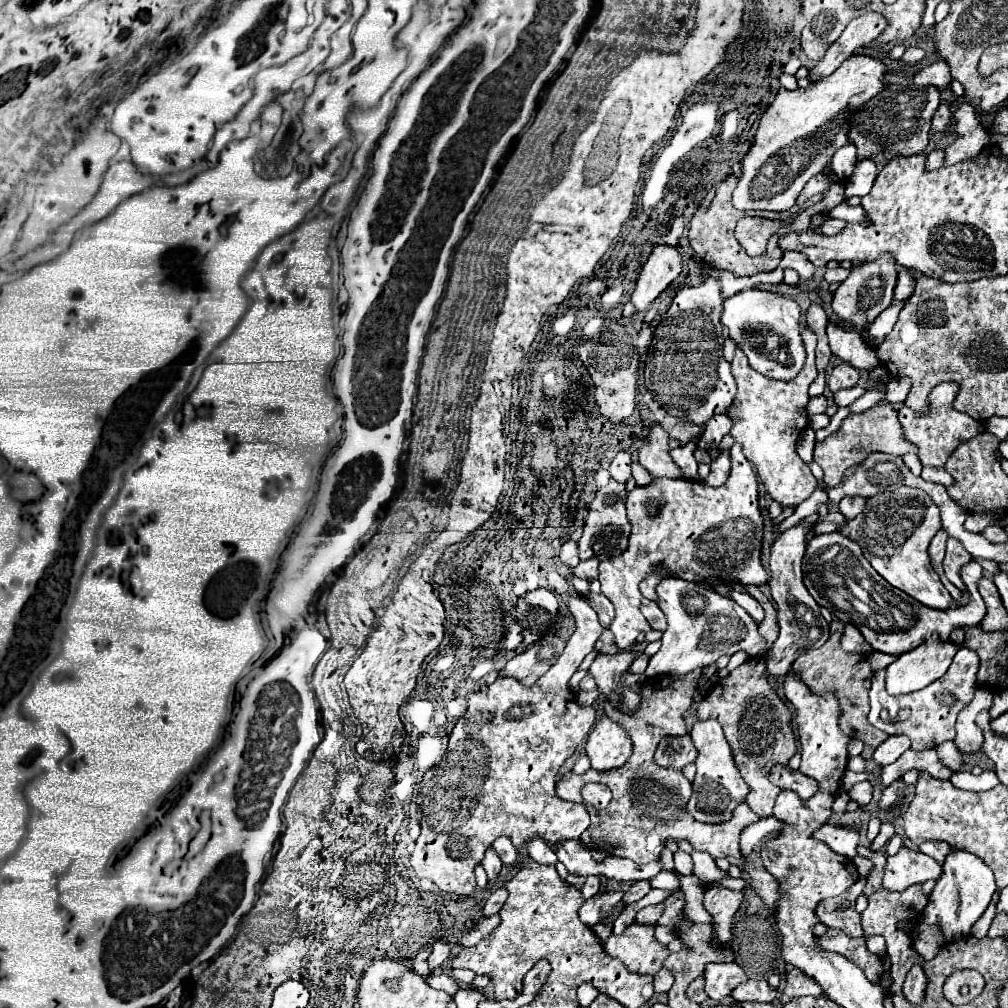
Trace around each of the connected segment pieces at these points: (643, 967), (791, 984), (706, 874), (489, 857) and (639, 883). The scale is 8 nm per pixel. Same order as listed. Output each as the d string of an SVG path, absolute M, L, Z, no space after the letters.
M630 924L620 936L612 934L604 942L608 956L620 960L630 972L656 974L664 960L672 954L668 946L656 942L654 928L642 924Z
M788 966L786 988L782 990L782 996L780 996L780 1000L784 1004L788 1000L792 1000L794 996L820 996L820 994L822 994L822 990L816 990L816 980L812 980L810 976L800 972L798 968Z
M694 850L692 860L694 860L694 876L698 876L702 882L708 884L708 882L720 882L720 880L728 878L728 872L716 866L716 860L712 854Z
M489 848L481 862L490 880L499 876L503 863L493 848Z
M636 880L636 882L632 882L632 884L628 886L628 890L626 890L626 894L624 894L622 902L624 902L624 904L638 902L638 900L640 900L640 898L644 898L650 890L652 890L652 886L650 886L650 882L648 882L648 880Z

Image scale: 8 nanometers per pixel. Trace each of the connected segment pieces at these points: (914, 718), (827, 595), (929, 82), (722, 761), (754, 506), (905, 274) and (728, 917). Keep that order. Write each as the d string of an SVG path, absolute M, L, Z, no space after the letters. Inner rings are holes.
M960 648L954 656L952 666L948 668L948 672L938 678L936 682L932 682L930 686L926 686L924 690L916 692L916 694L906 694L906 696L890 696L886 691L885 685L885 669L874 672L871 678L870 689L870 714L868 714L868 722L878 728L888 732L890 736L898 736L904 734L910 738L912 742L912 750L926 750L926 748L934 748L938 742L946 742L946 740L954 740L956 732L954 732L954 722L958 712L974 698L974 690L976 690L976 670L978 670L978 656L976 652L972 652L970 648ZM882 708L910 708L910 718L904 722L884 722L878 718Z
M975 560L968 562L960 570L960 578L966 584L970 600L966 606L956 606L948 610L934 610L912 596L904 594L902 590L892 588L888 582L804 582L808 592L814 600L828 608L840 622L848 622L860 630L864 640L872 646L872 650L886 652L886 654L904 654L922 642L926 642L932 634L938 634L942 642L950 640L950 634L956 628L970 628L980 626L986 614L984 600L978 592L978 580L982 578L982 566Z
M942 60L922 68L916 76L914 76L914 84L918 86L936 86L936 88L946 88L950 84L952 76L950 76L950 66L944 64Z
M696 720L690 730L690 738L698 750L698 758L696 758L698 770L696 770L696 778L692 782L694 794L692 794L686 810L698 822L724 822L732 816L732 810L740 802L744 802L744 798L748 794L748 784L736 770L730 746L716 720Z
M734 444L730 448L732 456L732 470L722 486L708 486L700 480L672 480L672 478L656 478L648 486L636 486L628 498L626 498L626 510L632 524L632 534L628 540L628 548L620 556L612 556L598 566L598 580L602 584L602 594L614 604L616 616L608 630L614 634L614 642L620 650L628 650L638 634L646 634L650 630L650 624L640 612L642 594L638 590L638 584L648 574L648 566L656 562L664 562L672 572L676 572L682 580L702 582L702 580L720 580L720 582L732 582L732 584L754 584L764 586L768 584L768 570L762 566L762 538L764 538L764 518L758 504L758 480L756 474L746 460L742 452L742 444ZM648 502L660 502L658 510L654 514L648 512Z
M900 270L898 274L898 282L896 282L896 288L894 288L894 300L908 300L910 294L914 290L914 278L910 276L908 270Z
M710 884L704 888L704 908L716 922L716 938L720 944L730 944L732 916L744 902L744 892L734 892L724 886Z

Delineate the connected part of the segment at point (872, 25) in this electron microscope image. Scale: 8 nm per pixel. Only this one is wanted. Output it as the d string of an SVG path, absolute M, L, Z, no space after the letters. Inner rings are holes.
M866 12L858 18L854 18L842 36L828 48L826 56L810 70L810 80L820 80L828 74L832 74L850 54L854 54L858 48L874 42L884 30L888 28L888 20L878 12Z

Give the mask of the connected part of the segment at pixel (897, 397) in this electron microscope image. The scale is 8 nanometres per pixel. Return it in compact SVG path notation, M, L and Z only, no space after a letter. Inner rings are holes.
M894 378L894 380L890 380L890 384L886 388L886 402L900 406L904 402L908 390L910 390L908 378Z

